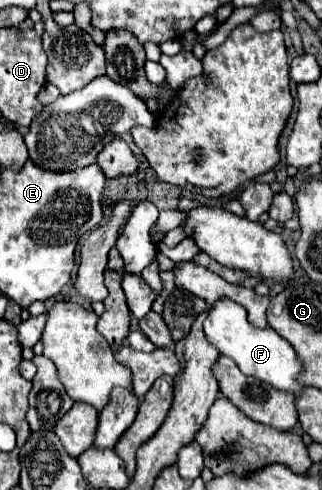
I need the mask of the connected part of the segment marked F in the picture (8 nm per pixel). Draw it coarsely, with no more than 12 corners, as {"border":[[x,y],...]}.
{"border":[[230,299],[208,307],[204,335],[244,375],[300,395],[302,363]]}

